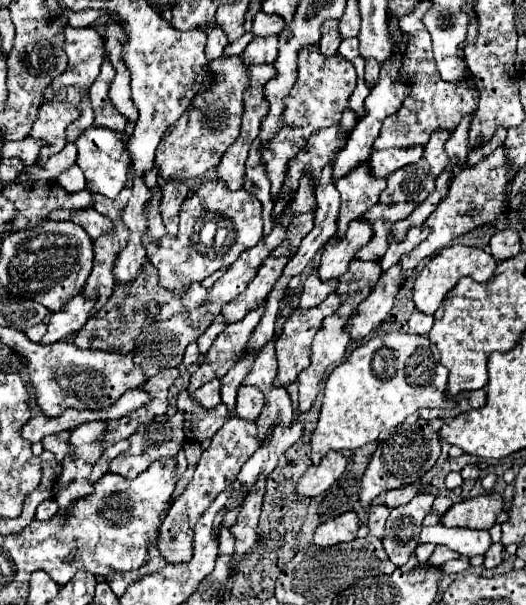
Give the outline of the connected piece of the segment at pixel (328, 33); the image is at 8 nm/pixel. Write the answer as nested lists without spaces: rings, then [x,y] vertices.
[[[330,19],[322,25],[322,39],[320,39],[320,51],[324,55],[334,55],[340,45],[340,33],[336,31],[336,19]]]

